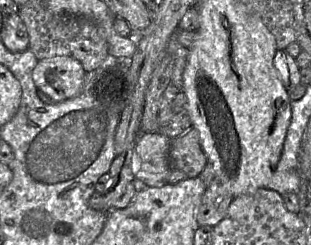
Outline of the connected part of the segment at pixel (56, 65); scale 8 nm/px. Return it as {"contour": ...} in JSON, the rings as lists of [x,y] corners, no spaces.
{"contour":[[[54,56],[38,60],[32,78],[37,89],[56,103],[78,96],[84,86],[86,71],[70,56]]]}

